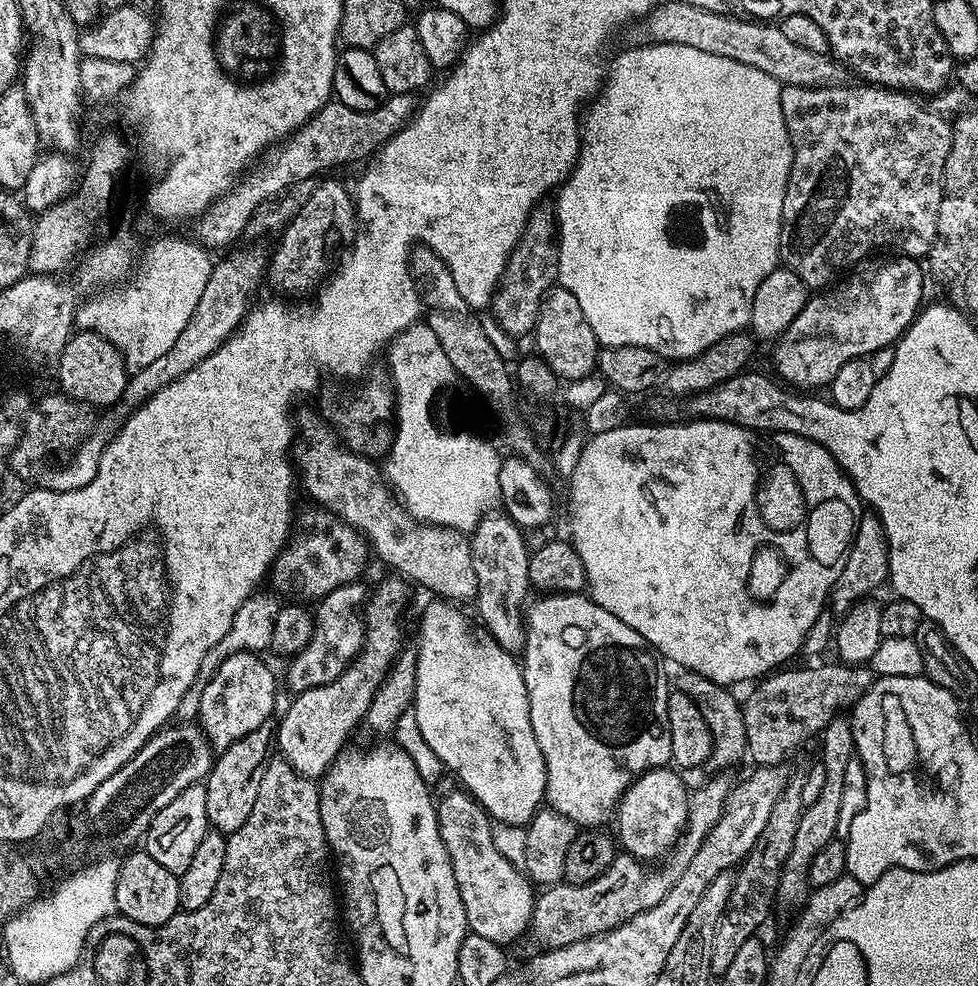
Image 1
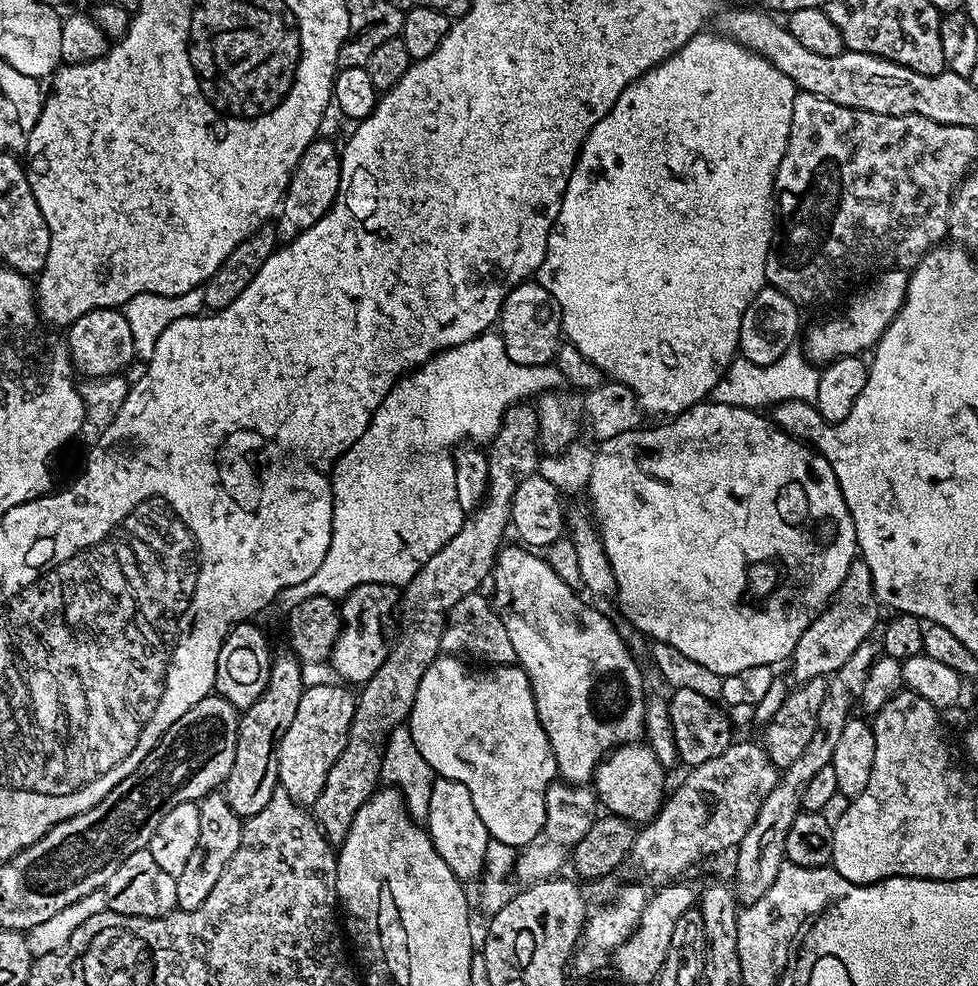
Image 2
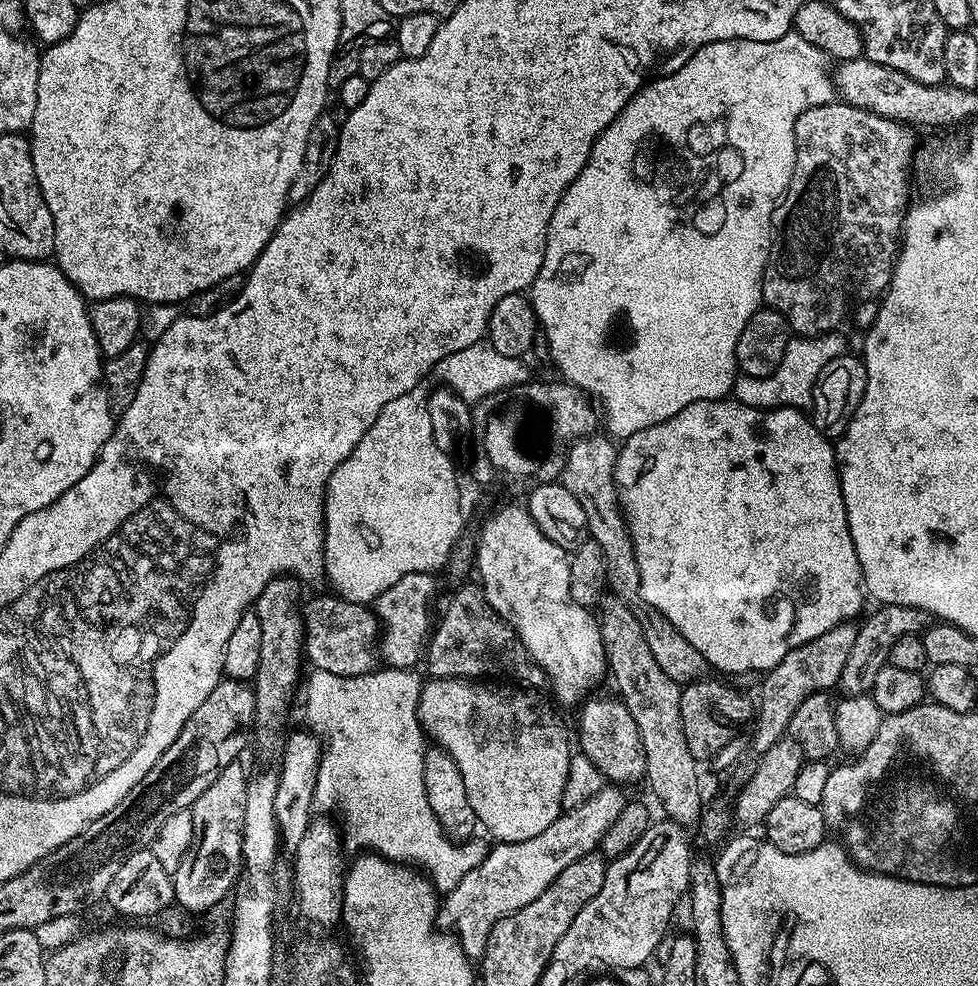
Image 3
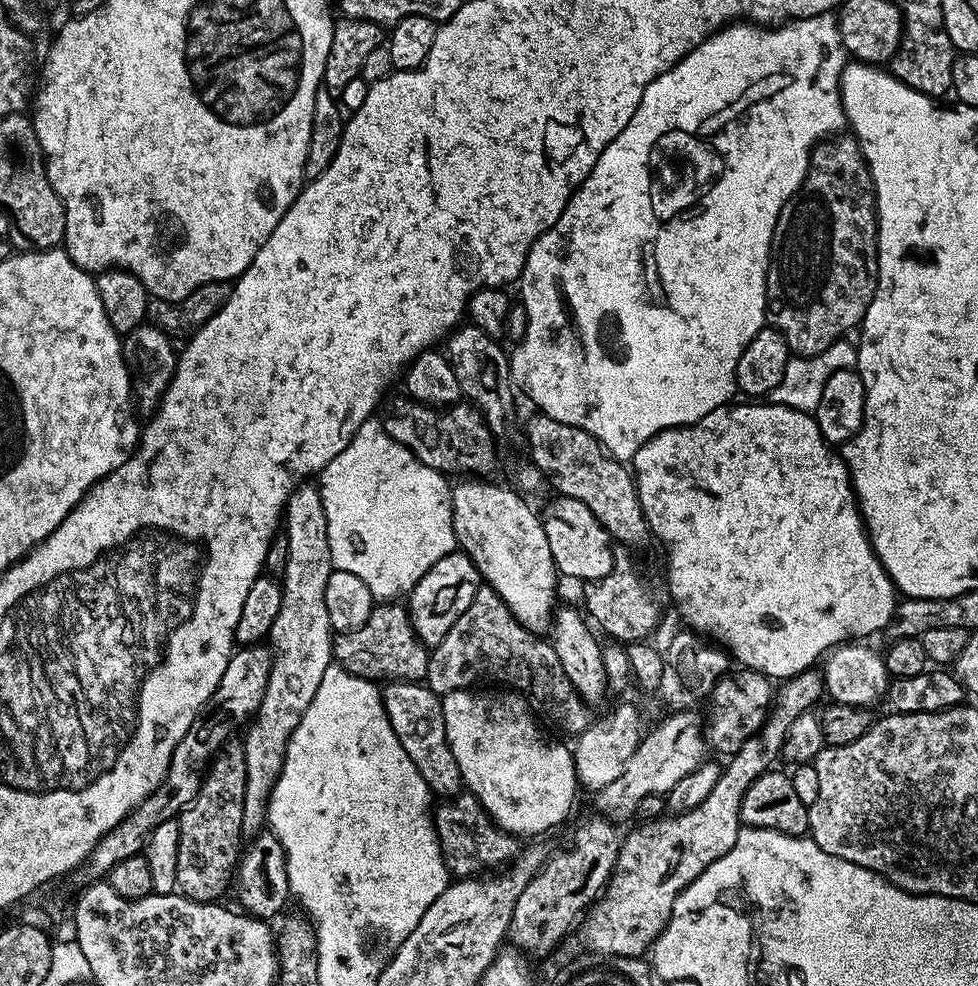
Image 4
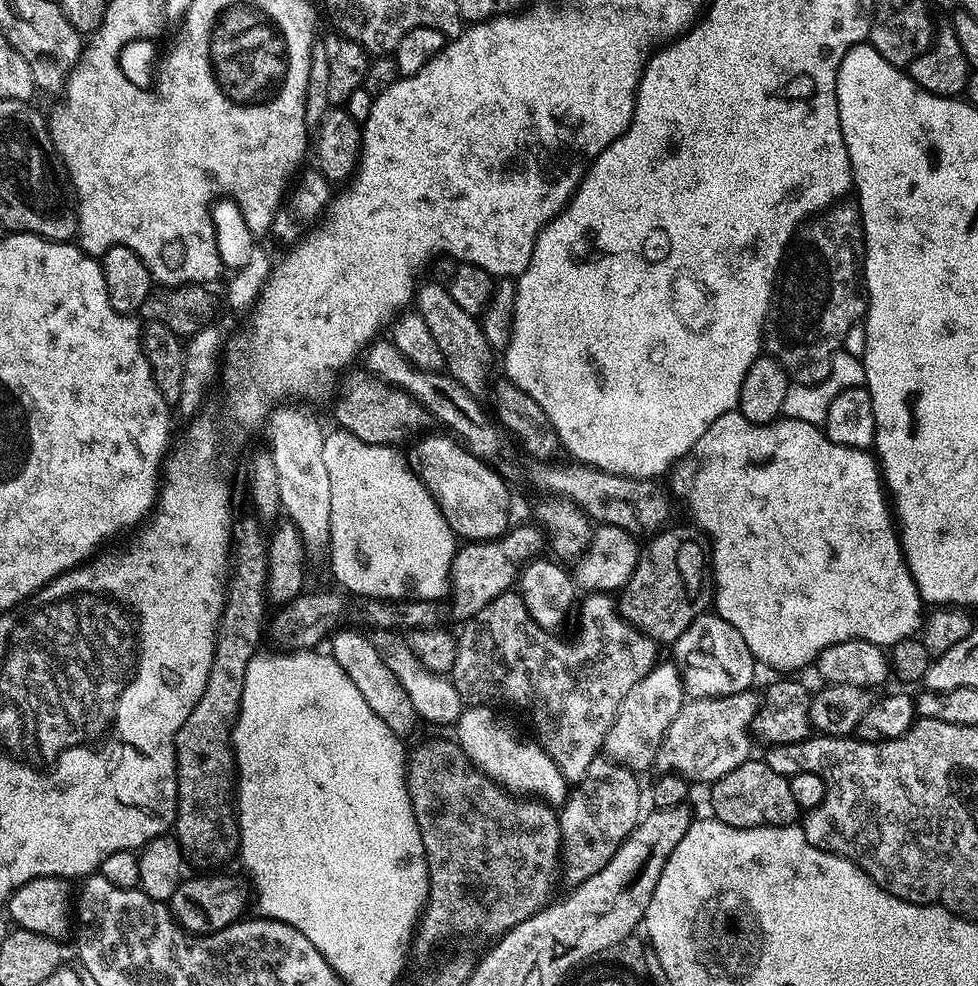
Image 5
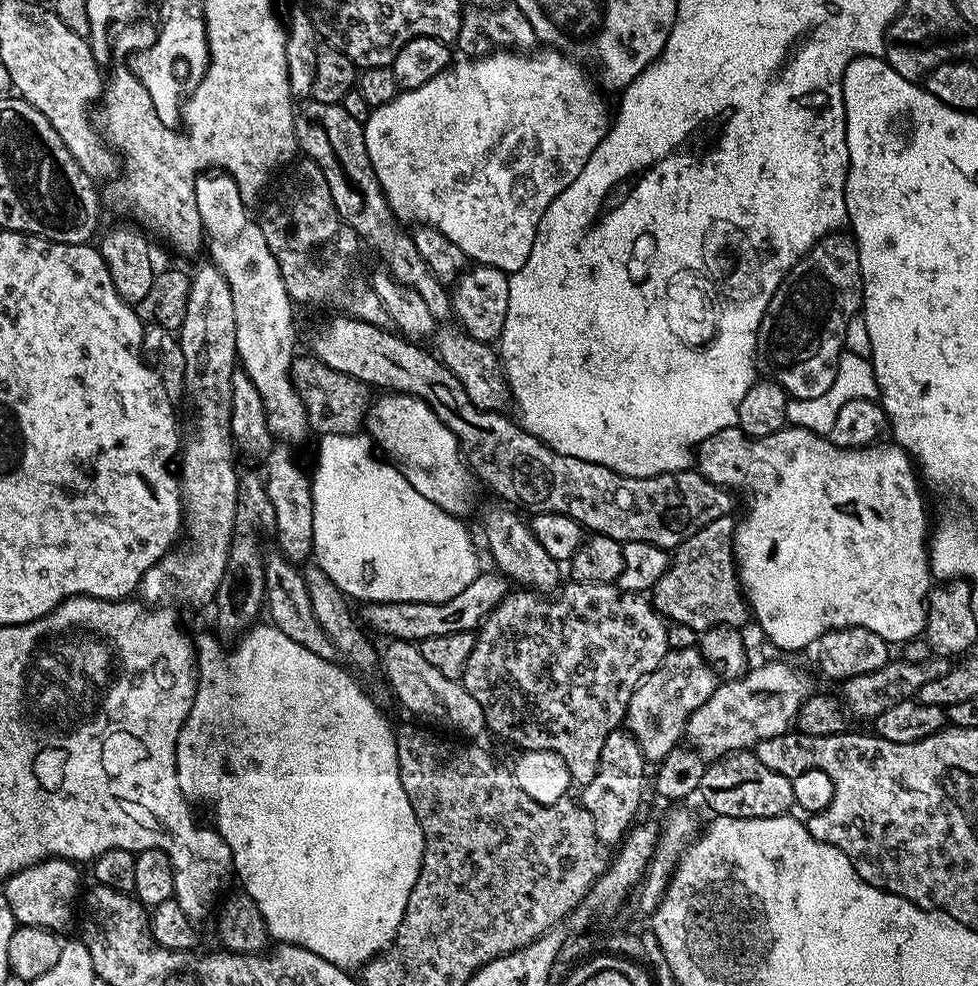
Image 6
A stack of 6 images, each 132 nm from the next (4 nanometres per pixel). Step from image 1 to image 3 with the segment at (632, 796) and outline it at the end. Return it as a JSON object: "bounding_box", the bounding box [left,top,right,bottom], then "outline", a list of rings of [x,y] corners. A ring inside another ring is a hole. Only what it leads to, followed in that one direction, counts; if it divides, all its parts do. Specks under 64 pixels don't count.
{"bounding_box":[579,694,646,786],"outline":[[[592,694],[579,705],[580,711],[580,748],[579,751],[604,776],[605,781],[616,786],[629,786],[635,780],[643,781],[646,770],[646,754],[642,750],[642,738],[630,710],[626,710],[623,700],[612,696]]]}

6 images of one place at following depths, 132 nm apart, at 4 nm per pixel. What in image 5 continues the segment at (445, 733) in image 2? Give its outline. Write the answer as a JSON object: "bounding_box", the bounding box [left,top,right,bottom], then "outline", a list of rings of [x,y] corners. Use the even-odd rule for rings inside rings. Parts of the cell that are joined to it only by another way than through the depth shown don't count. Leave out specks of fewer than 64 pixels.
{"bounding_box":[454,704,570,806],"outline":[[[487,704],[465,707],[454,723],[454,730],[456,743],[468,755],[474,767],[479,772],[485,772],[507,792],[520,798],[539,798],[549,806],[560,806],[567,800],[570,785],[562,770],[558,770],[554,758],[550,758],[550,754],[546,754],[535,739],[528,737],[527,740],[516,729],[515,722],[503,716],[500,710]]]}

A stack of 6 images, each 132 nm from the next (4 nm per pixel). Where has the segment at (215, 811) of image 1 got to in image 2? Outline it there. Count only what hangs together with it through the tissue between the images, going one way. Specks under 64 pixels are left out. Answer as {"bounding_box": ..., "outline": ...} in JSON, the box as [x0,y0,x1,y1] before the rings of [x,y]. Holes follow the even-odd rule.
{"bounding_box":[222,650,305,818],"outline":[[[290,650],[283,651],[271,657],[266,690],[262,690],[258,702],[243,709],[238,716],[240,725],[236,731],[234,766],[230,766],[230,774],[224,779],[222,791],[230,810],[242,818],[258,814],[258,810],[270,802],[270,794],[276,792],[276,745],[282,742],[282,734],[290,730],[290,722],[294,722],[294,713],[298,711],[298,702],[302,702],[305,690],[300,670],[302,661]]]}

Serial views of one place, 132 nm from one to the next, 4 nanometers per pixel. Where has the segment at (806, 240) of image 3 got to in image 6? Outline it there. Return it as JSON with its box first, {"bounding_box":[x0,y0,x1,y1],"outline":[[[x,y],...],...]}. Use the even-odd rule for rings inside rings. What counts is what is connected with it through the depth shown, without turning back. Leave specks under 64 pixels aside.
{"bounding_box":[756,230,864,400],"outline":[[[841,230],[831,232],[830,235],[822,237],[813,248],[807,252],[797,264],[786,274],[786,278],[778,286],[774,298],[770,298],[770,306],[766,306],[766,314],[760,323],[758,338],[756,339],[756,358],[761,369],[764,368],[769,377],[775,380],[777,384],[784,387],[784,391],[793,400],[798,398],[818,398],[818,394],[826,394],[830,390],[830,385],[834,382],[834,374],[838,366],[838,358],[841,352],[845,351],[844,335],[848,332],[848,323],[852,317],[861,311],[864,303],[864,279],[860,273],[860,255],[856,249],[855,239],[847,231]]]}

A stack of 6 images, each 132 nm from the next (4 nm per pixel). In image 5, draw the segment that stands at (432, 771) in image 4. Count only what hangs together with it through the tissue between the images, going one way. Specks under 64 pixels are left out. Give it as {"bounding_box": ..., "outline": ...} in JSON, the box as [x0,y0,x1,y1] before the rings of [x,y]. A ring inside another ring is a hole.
{"bounding_box":[330,631,418,738],"outline":[[[337,631],[330,640],[330,645],[332,644],[330,654],[334,662],[342,666],[346,678],[350,678],[350,682],[358,686],[362,698],[370,702],[370,710],[374,710],[377,720],[386,722],[386,726],[390,726],[390,730],[397,736],[407,738],[416,728],[418,715],[413,702],[403,689],[402,682],[394,676],[394,671],[382,662],[382,655],[374,650],[374,646],[370,644],[364,632],[339,632]]]}

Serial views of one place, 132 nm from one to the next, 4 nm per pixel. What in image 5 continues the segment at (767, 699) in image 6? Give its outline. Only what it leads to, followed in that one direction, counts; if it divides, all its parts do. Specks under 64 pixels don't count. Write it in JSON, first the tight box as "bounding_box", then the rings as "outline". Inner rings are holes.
{"bounding_box":[655,690,758,786],"outline":[[[749,690],[705,700],[692,698],[685,702],[674,722],[670,722],[664,741],[656,751],[655,771],[683,776],[689,782],[697,780],[708,786],[730,774],[730,770],[742,766],[742,762],[750,758],[748,736],[750,740],[752,719],[758,707],[758,696],[754,693]]]}

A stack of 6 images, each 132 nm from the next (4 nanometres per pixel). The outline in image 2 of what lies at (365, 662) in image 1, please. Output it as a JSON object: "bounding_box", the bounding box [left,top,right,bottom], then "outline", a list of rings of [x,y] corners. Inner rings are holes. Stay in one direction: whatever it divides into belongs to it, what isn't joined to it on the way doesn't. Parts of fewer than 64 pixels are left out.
{"bounding_box":[276,683,357,806],"outline":[[[339,683],[305,688],[302,702],[298,702],[298,711],[294,713],[294,722],[290,722],[290,730],[282,734],[282,742],[276,745],[278,784],[294,802],[305,806],[316,803],[322,786],[326,786],[330,766],[338,762],[338,754],[342,754],[346,746],[357,702],[357,697],[347,691],[351,692]]]}

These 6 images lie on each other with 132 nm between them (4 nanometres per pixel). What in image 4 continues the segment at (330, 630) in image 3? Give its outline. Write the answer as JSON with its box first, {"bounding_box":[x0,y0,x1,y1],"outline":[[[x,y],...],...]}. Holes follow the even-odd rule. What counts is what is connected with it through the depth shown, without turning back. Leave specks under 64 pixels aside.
{"bounding_box":[332,602,429,682],"outline":[[[400,602],[377,603],[364,625],[335,637],[332,655],[339,667],[373,682],[420,682],[428,675],[429,649],[416,637],[408,609]]]}

